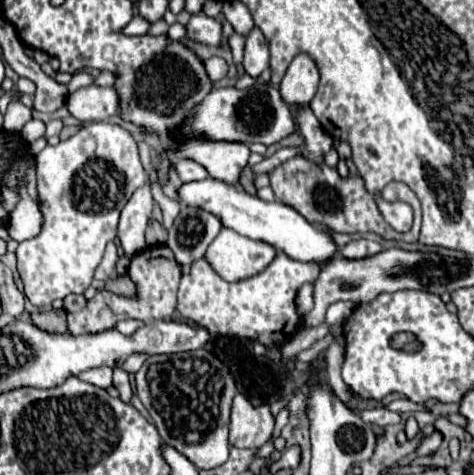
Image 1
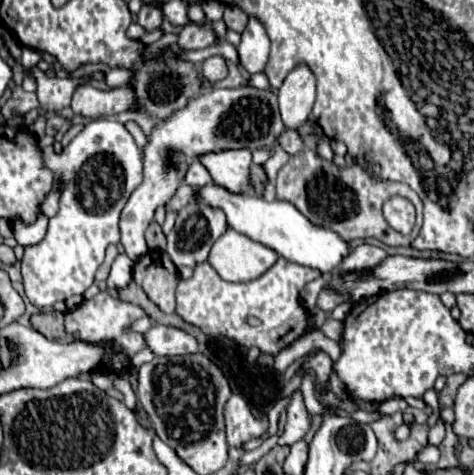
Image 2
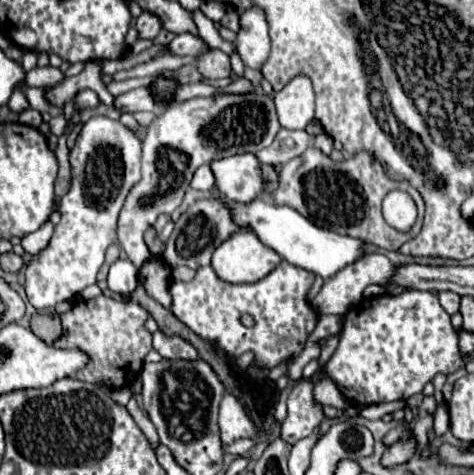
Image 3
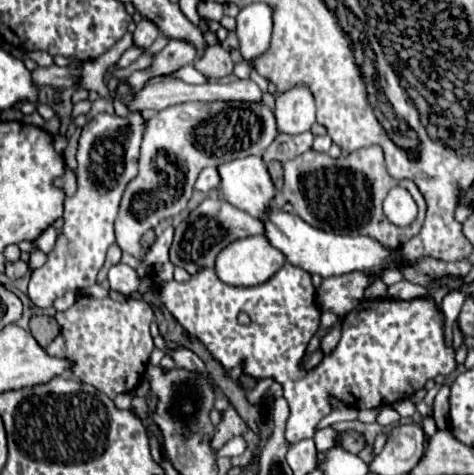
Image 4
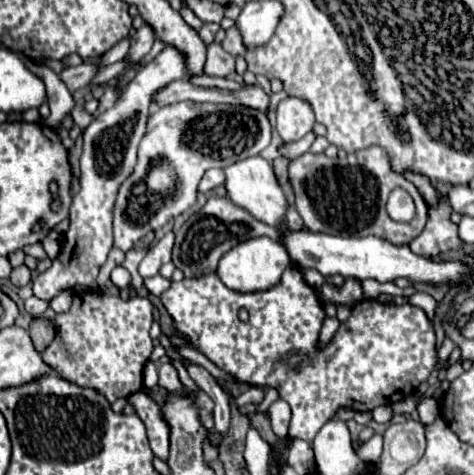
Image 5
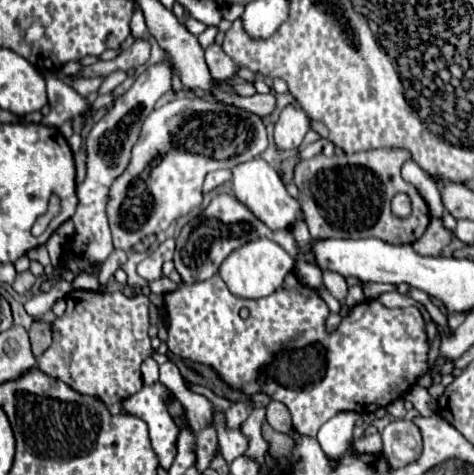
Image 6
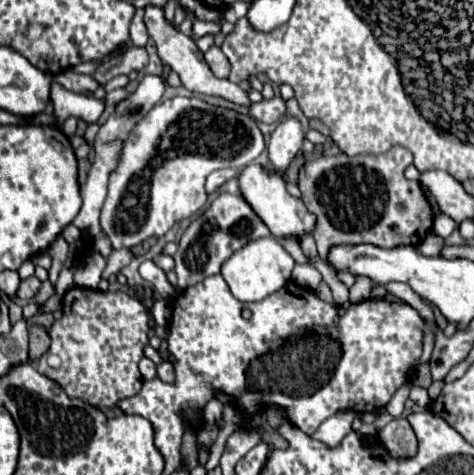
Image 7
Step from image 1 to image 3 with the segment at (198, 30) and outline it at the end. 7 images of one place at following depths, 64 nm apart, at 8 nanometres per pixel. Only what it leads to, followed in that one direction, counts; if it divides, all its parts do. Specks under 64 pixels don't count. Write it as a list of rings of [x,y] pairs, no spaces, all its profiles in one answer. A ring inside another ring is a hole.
[[[178,34],[172,42],[170,42],[170,50],[174,54],[190,54],[190,56],[196,56],[196,54],[202,54],[202,50],[206,50],[206,42],[200,38],[200,36],[194,36],[194,34]]]

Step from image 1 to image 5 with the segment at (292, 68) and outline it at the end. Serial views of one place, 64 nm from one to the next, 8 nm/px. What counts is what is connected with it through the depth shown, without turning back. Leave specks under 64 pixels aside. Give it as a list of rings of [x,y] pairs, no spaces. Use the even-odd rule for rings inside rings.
[[[288,96],[278,104],[276,130],[284,142],[300,140],[314,126],[314,112],[304,98]]]

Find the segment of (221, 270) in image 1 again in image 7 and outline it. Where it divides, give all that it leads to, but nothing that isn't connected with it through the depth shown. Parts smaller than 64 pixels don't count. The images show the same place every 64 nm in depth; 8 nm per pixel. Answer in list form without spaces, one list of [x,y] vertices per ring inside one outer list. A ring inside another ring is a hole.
[[[274,236],[254,240],[234,252],[224,264],[222,264],[222,278],[226,280],[230,292],[242,300],[242,302],[256,302],[264,300],[266,296],[274,294],[276,290],[284,288],[286,282],[290,280],[292,268],[294,268],[294,258],[280,246],[280,242]]]

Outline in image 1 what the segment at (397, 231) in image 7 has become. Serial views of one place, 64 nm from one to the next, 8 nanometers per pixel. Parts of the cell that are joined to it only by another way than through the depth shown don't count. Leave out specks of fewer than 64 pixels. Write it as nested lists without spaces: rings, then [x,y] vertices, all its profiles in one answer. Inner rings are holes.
[[[294,156],[290,160],[286,160],[284,164],[280,164],[278,168],[274,168],[270,174],[262,174],[260,182],[264,182],[264,186],[270,186],[276,194],[276,198],[286,204],[292,206],[296,212],[300,212],[310,224],[322,224],[324,228],[332,228],[334,232],[346,232],[346,234],[354,234],[354,232],[376,232],[386,240],[404,240],[404,242],[416,242],[418,234],[420,234],[420,200],[416,198],[416,194],[404,184],[404,182],[392,182],[384,188],[382,198],[390,200],[390,202],[406,202],[412,206],[414,210],[414,224],[412,230],[402,234],[396,232],[392,226],[388,226],[374,202],[374,196],[368,194],[364,190],[364,184],[358,176],[348,176],[346,180],[342,180],[338,176],[338,172],[326,164],[312,164],[312,160],[308,160],[306,156]]]

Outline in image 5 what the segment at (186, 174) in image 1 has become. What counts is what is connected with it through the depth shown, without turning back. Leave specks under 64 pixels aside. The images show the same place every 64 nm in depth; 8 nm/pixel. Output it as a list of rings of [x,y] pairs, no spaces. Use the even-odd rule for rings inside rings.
[[[210,168],[210,170],[206,170],[206,174],[202,176],[198,190],[200,190],[200,192],[210,192],[210,190],[214,190],[216,186],[222,186],[222,184],[224,184],[224,172],[222,172],[220,168]]]

